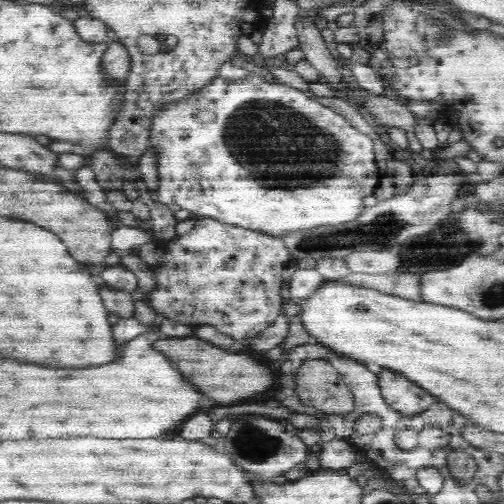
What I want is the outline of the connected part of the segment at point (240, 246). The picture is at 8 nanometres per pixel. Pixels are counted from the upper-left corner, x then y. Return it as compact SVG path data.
M200 217L188 234L154 241L151 247L157 245L164 248L164 252L158 254L158 266L151 268L154 284L146 293L145 300L158 319L166 318L168 322L180 322L192 328L212 327L242 342L270 326L282 314L282 272L293 261L284 243L275 237L210 217Z

